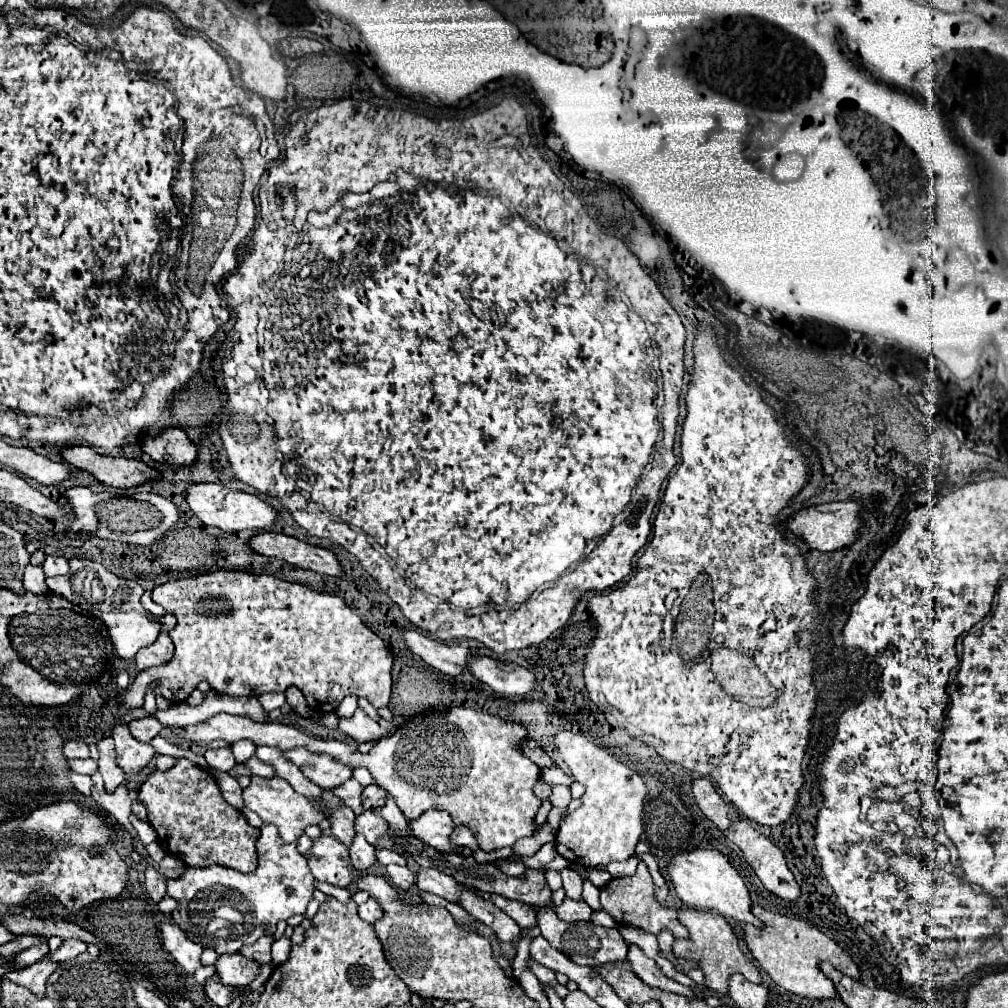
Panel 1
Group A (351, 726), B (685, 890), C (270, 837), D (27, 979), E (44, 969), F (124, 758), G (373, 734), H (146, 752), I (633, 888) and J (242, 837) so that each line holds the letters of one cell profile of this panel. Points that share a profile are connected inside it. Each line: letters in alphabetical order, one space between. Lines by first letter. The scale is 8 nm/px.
A G
B
C
D E
F H
I
J

